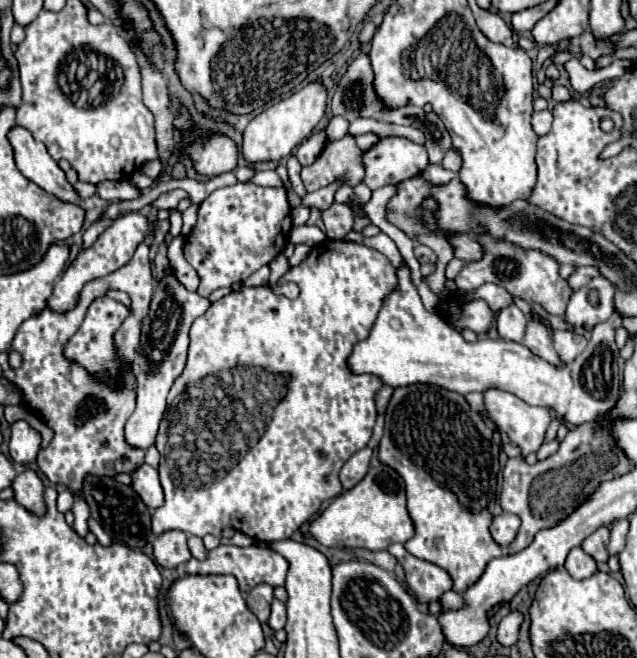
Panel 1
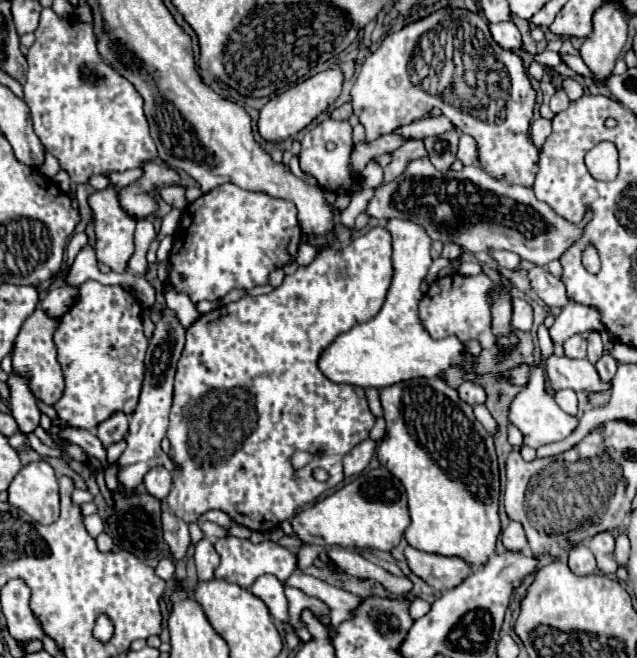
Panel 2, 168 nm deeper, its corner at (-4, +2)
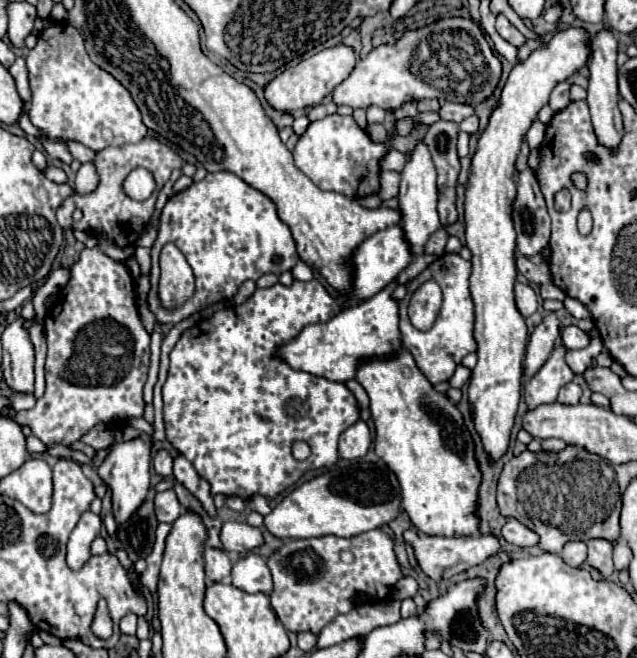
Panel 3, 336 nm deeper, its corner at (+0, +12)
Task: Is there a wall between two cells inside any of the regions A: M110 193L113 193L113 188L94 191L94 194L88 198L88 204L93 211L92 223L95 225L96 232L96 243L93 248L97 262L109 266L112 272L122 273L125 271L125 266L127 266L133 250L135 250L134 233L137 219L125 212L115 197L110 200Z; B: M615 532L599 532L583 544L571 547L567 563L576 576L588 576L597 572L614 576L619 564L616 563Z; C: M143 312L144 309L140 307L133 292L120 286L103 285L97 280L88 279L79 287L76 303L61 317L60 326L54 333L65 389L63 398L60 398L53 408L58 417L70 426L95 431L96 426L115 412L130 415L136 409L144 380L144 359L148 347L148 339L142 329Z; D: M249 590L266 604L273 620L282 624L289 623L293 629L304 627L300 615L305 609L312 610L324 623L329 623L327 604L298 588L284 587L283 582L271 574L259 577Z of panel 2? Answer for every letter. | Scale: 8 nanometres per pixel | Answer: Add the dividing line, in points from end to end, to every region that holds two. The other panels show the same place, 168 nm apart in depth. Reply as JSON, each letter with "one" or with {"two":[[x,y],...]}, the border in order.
{"A":"one","B":{"two":[[586,542],[587,547],[595,558],[598,571]]},"C":"one","D":{"two":[[285,587],[284,594],[288,603],[289,622]]}}

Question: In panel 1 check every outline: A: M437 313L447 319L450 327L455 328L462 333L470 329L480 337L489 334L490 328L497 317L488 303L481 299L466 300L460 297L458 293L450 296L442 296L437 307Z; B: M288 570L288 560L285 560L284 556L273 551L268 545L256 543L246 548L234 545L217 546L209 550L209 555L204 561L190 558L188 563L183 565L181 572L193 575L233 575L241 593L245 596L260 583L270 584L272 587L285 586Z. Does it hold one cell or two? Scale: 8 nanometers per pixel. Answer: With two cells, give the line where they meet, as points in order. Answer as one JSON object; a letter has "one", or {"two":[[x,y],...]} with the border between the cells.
{"A":"one","B":"one"}

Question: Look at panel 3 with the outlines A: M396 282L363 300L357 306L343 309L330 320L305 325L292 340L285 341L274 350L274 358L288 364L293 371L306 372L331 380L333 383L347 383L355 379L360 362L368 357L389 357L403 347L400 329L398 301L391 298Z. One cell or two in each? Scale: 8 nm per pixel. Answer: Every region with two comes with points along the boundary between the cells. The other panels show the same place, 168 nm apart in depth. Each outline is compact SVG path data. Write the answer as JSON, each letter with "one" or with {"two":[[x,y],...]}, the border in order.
{"A":"one"}

